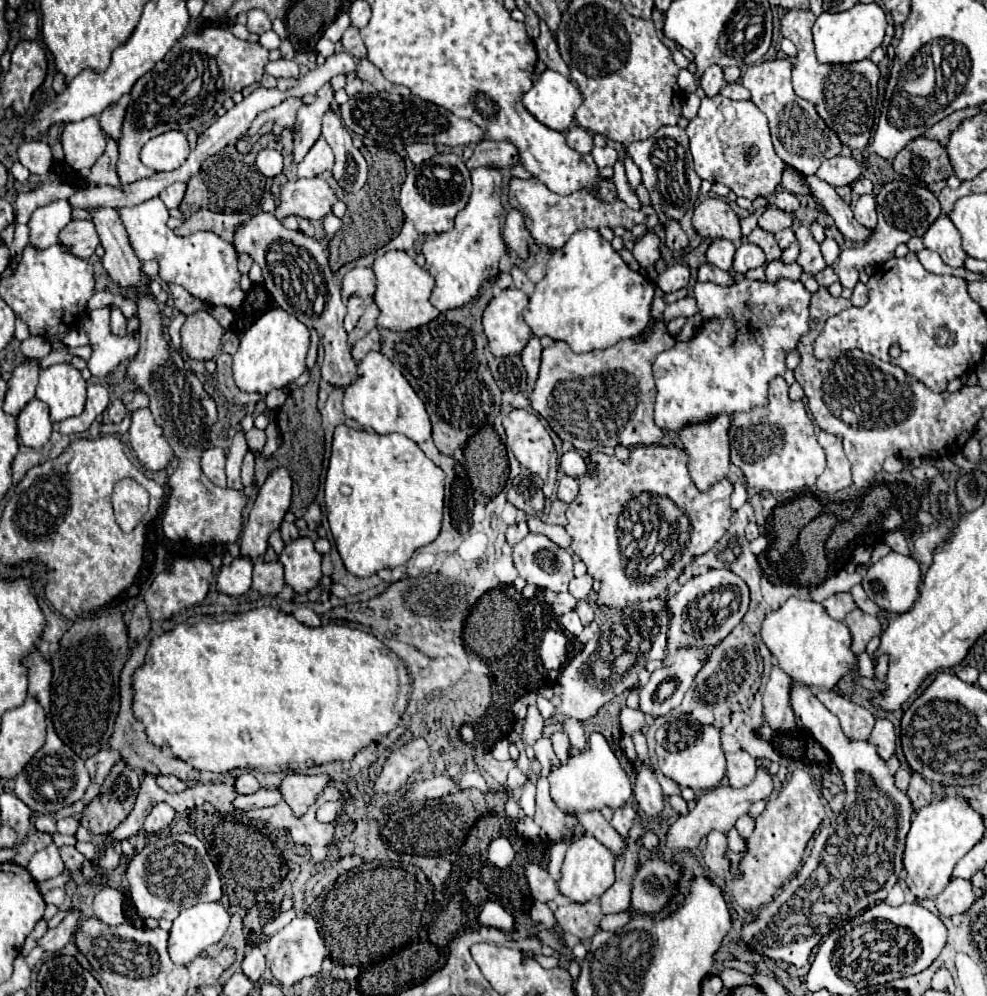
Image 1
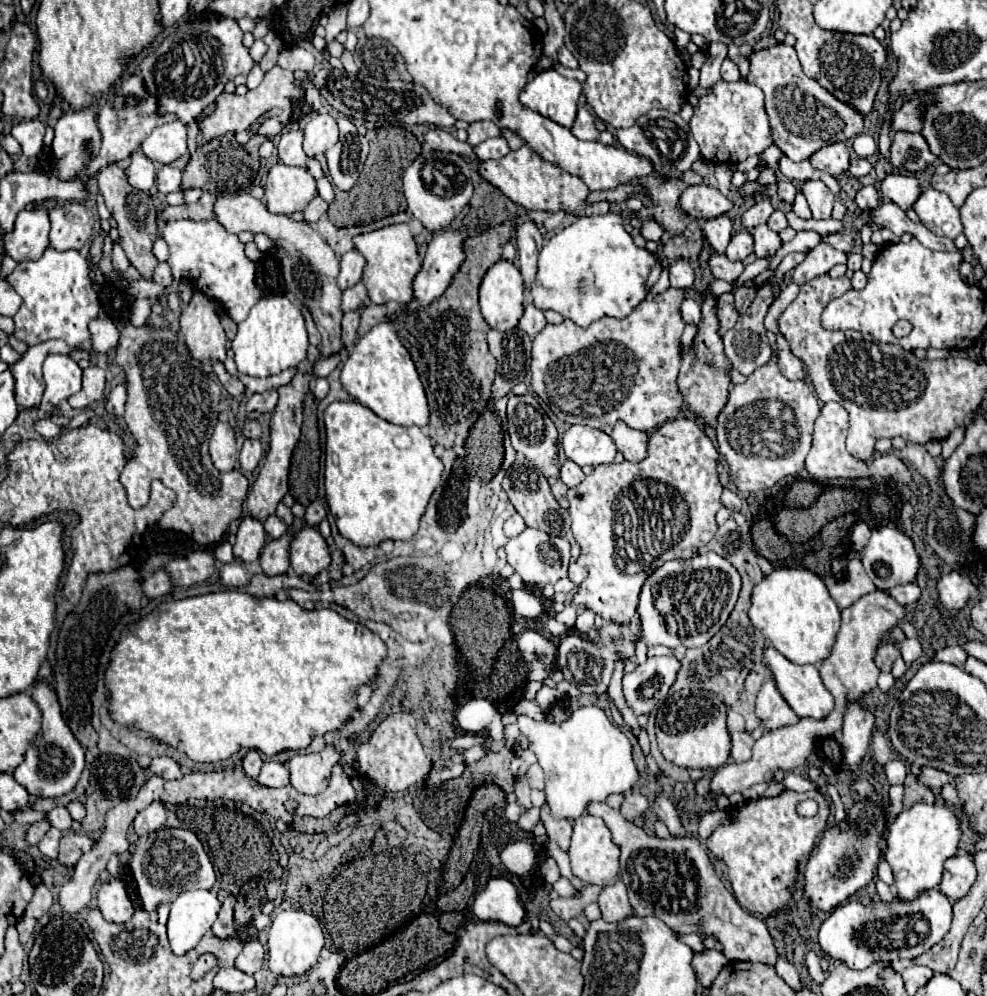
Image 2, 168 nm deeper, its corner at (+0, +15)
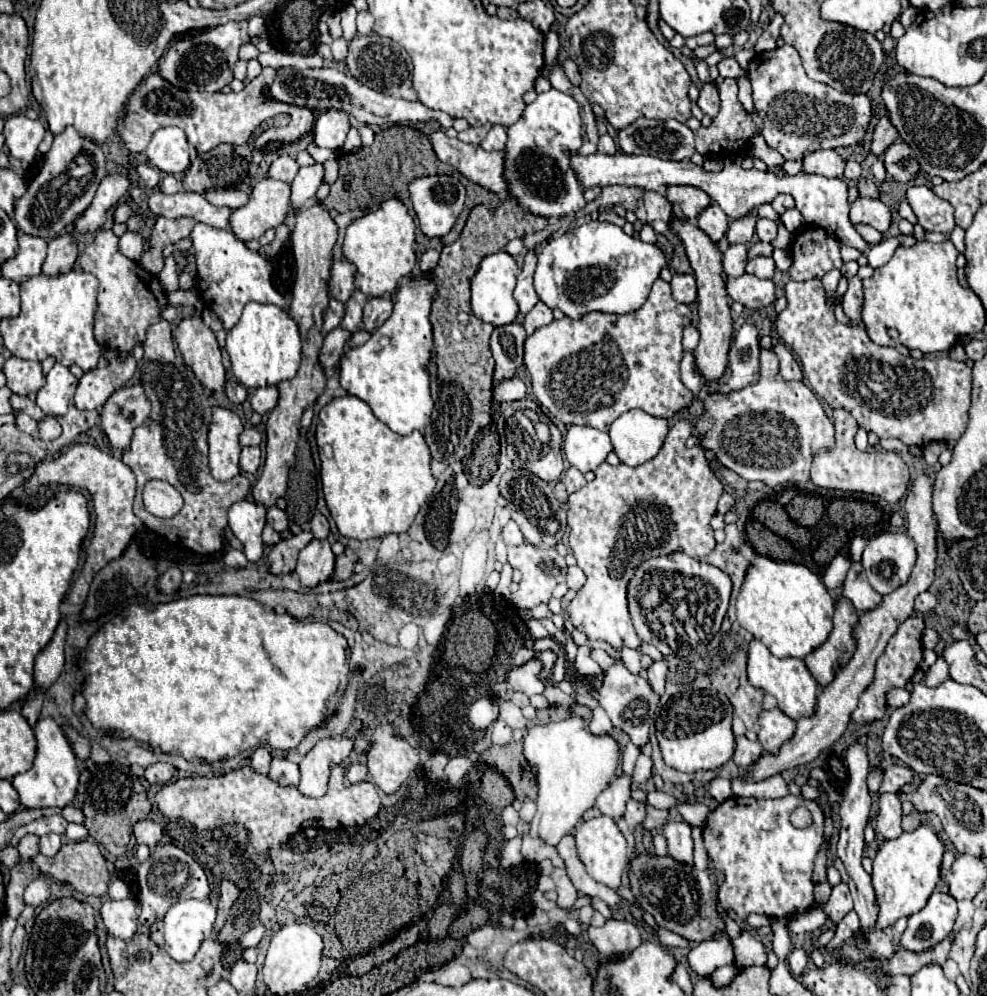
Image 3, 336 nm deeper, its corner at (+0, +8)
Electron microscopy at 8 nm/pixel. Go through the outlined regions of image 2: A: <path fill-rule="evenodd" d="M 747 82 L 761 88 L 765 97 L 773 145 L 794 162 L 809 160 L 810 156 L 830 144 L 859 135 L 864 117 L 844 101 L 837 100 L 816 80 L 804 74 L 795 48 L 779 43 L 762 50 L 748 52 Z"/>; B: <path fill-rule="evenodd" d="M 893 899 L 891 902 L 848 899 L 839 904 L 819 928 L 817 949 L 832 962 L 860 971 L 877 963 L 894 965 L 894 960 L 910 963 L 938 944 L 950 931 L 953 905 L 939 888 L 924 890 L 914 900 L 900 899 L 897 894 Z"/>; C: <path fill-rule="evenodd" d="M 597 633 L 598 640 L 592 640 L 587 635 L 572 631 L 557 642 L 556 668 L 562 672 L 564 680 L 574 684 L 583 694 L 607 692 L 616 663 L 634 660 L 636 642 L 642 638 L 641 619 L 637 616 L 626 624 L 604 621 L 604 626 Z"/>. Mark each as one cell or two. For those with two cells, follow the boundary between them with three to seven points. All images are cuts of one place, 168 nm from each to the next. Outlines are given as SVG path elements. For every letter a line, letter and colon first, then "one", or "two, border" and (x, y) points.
A: one
B: one
C: one

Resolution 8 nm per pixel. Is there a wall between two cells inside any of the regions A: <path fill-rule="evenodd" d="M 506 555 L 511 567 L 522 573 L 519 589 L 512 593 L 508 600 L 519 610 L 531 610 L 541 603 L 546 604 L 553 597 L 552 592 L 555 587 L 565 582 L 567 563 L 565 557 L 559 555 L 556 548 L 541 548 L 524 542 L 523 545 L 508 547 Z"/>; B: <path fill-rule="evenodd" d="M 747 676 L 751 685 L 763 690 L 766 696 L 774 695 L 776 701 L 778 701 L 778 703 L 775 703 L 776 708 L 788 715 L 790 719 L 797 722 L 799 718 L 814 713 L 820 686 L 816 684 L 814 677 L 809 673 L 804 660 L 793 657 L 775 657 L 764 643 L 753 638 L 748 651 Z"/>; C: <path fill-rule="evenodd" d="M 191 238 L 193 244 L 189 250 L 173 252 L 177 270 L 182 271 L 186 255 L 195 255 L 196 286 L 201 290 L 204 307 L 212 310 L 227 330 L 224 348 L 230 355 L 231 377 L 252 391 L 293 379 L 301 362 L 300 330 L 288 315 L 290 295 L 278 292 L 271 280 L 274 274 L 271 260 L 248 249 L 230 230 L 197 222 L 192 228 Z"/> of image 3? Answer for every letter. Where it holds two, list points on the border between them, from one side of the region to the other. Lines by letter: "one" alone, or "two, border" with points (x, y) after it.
A: one
B: one
C: two, border (286, 310), (275, 304), (250, 301), (243, 307), (237, 321), (227, 330)

